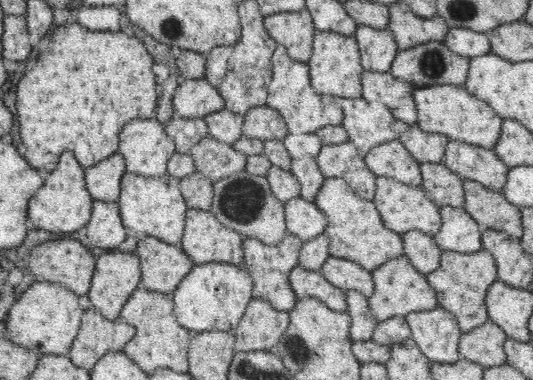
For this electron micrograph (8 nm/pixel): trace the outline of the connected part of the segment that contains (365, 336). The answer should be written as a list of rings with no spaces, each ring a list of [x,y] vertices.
[[[344,291],[347,302],[346,312],[351,317],[350,337],[353,343],[365,343],[372,340],[378,320],[371,314],[368,297],[360,291]]]

